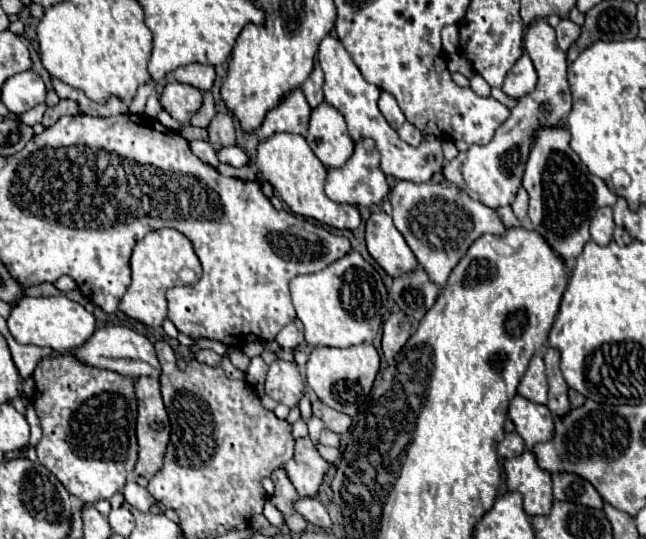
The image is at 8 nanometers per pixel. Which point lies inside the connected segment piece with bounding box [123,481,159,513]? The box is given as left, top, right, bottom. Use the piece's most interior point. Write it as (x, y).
(138, 497)

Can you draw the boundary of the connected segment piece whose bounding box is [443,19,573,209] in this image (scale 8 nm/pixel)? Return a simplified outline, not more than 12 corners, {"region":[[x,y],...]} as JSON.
{"region":[[545,19],[525,49],[539,75],[487,145],[443,165],[491,209],[513,203],[535,133],[567,127],[567,57]]}

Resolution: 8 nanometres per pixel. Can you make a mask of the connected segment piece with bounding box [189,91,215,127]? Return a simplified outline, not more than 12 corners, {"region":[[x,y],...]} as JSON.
{"region":[[203,93],[201,109],[189,123],[207,127],[215,117],[215,101],[211,93]]}

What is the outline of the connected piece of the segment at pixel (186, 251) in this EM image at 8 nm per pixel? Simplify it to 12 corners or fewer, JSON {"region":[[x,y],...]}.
{"region":[[175,229],[147,233],[131,253],[119,309],[147,327],[167,317],[165,291],[201,263]]}

